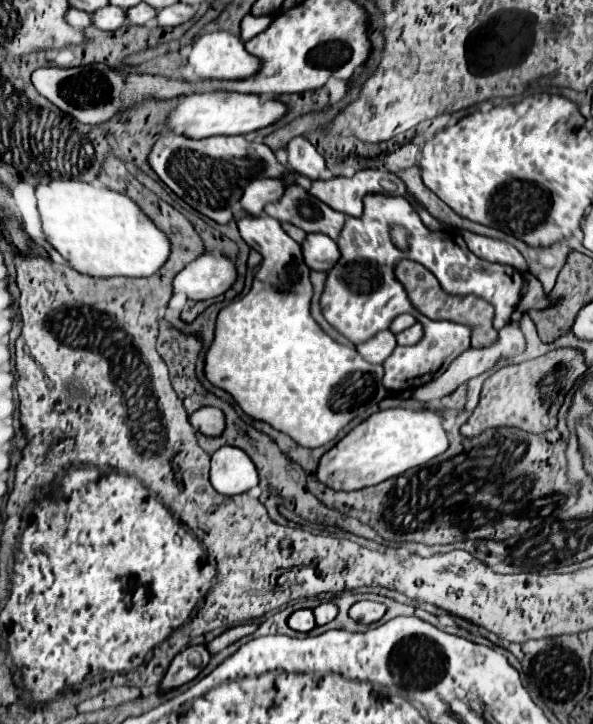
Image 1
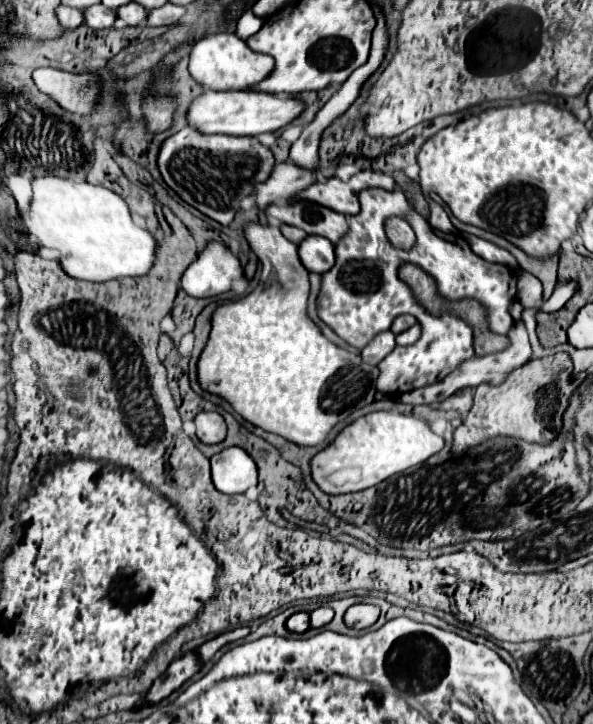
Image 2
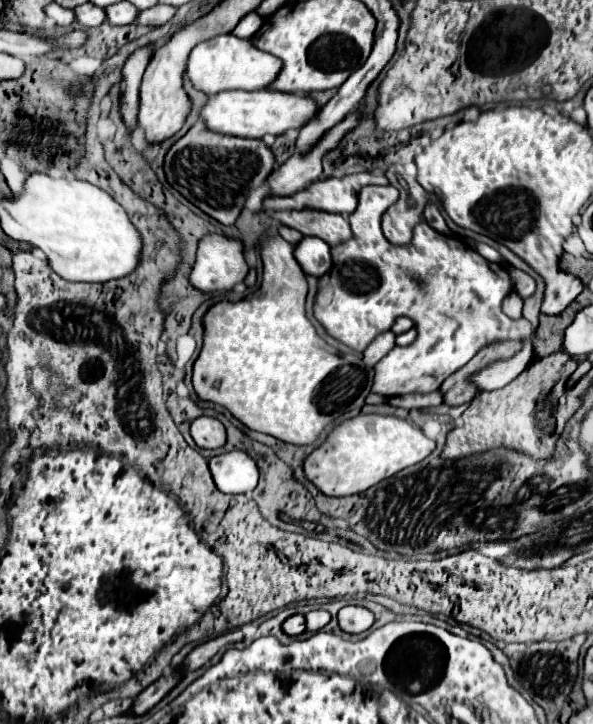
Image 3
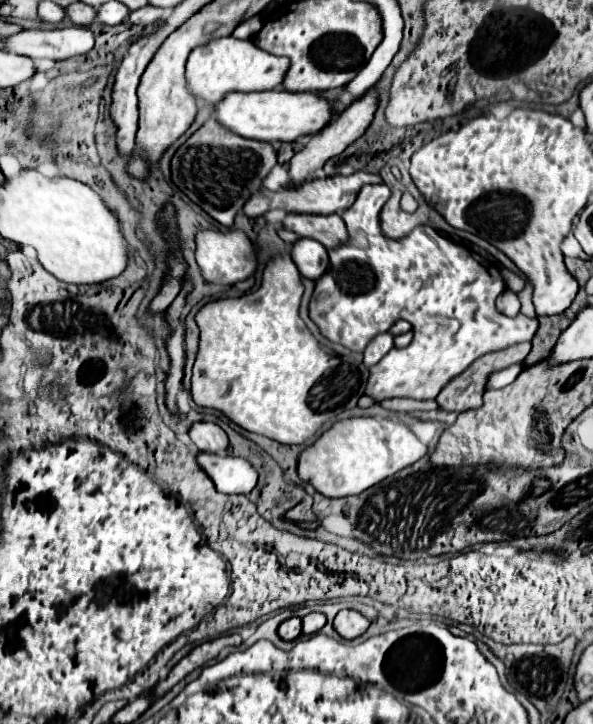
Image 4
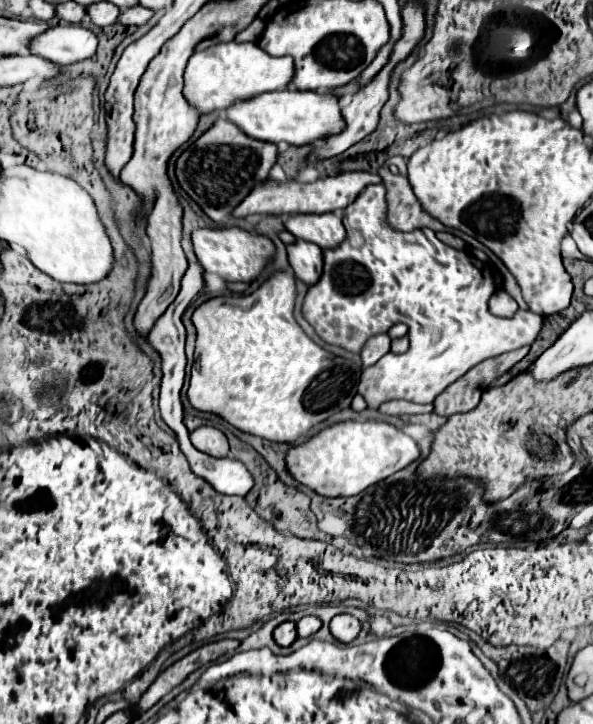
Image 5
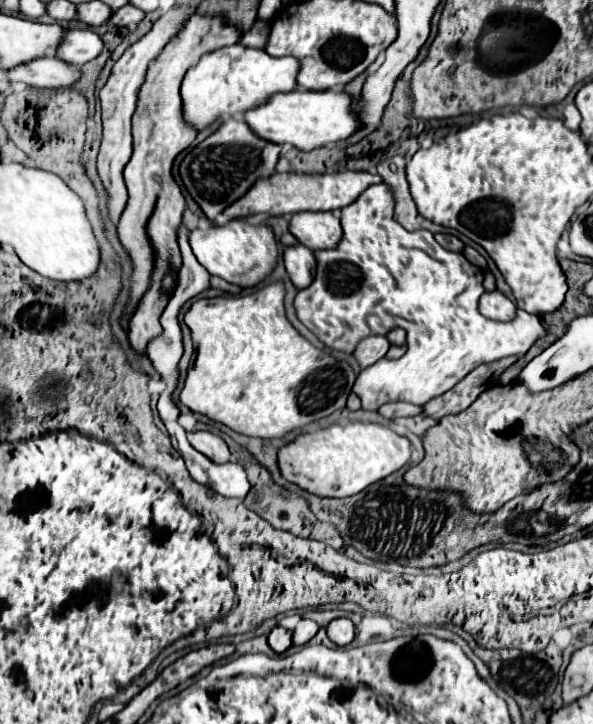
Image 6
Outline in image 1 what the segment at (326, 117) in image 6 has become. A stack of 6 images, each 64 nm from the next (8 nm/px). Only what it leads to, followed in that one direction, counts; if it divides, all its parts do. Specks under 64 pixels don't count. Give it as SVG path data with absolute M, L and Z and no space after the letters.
M212 90L202 94L190 94L180 100L178 108L170 114L168 124L174 132L182 132L192 138L208 138L218 134L250 134L262 128L268 128L282 120L288 114L288 106L276 98L262 100L258 94L240 94L240 92L224 92Z

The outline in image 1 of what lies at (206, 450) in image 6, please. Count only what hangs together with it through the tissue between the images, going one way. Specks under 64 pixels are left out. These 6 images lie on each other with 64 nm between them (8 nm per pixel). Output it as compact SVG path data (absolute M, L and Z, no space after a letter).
M204 406L204 408L196 410L196 412L190 416L190 424L194 426L194 430L198 430L198 432L202 432L204 436L210 436L210 438L220 436L220 434L224 432L224 428L226 428L222 410L212 408L212 406Z

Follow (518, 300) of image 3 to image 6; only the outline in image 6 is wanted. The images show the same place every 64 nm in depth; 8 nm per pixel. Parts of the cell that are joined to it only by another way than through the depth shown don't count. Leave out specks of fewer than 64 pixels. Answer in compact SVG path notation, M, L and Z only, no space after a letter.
M484 294L480 296L480 314L488 316L490 320L508 322L516 316L516 306L504 294Z

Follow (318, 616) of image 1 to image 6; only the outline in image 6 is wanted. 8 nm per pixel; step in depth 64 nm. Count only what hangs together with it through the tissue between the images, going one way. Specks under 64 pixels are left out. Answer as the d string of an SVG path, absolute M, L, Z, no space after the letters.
M302 618L302 620L296 624L296 628L294 628L292 644L294 644L294 646L304 646L304 644L308 644L308 642L314 638L316 632L318 632L318 624L312 622L312 620L308 620L308 618Z

